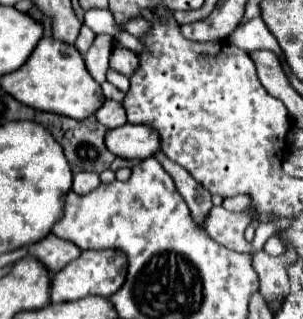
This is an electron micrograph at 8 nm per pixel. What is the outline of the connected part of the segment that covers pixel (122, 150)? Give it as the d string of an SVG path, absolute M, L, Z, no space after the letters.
M127 123L123 127L107 131L105 143L113 155L123 159L147 159L153 157L161 147L159 133L143 123L139 125Z

